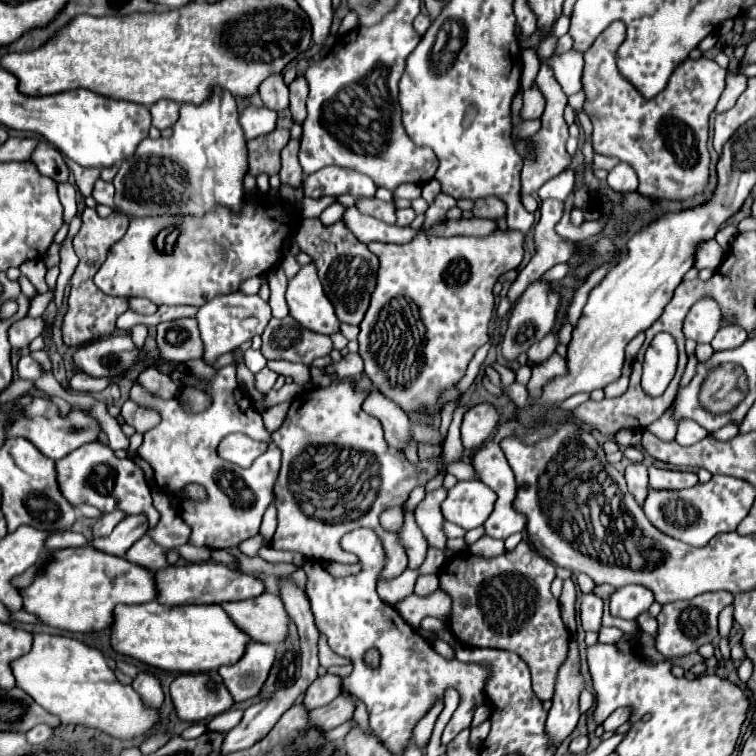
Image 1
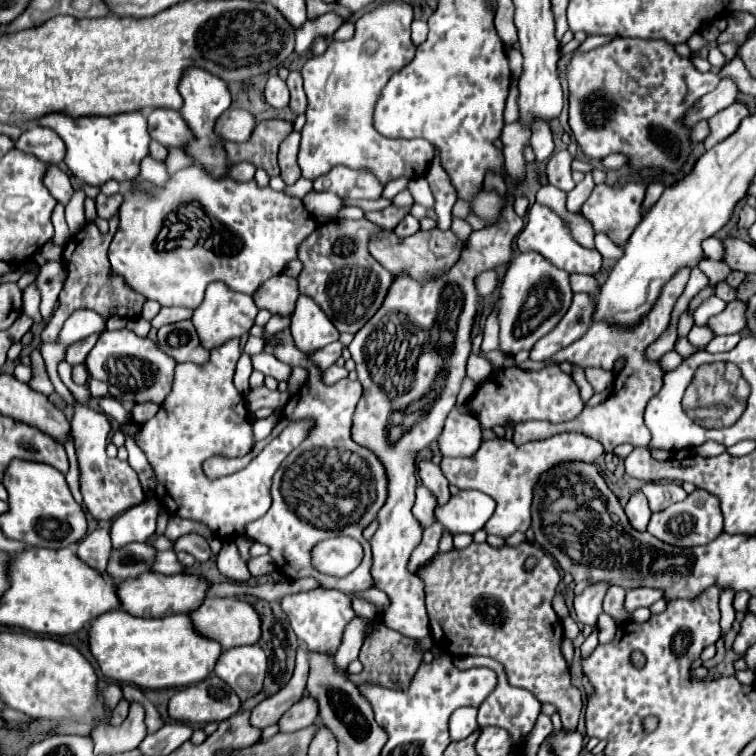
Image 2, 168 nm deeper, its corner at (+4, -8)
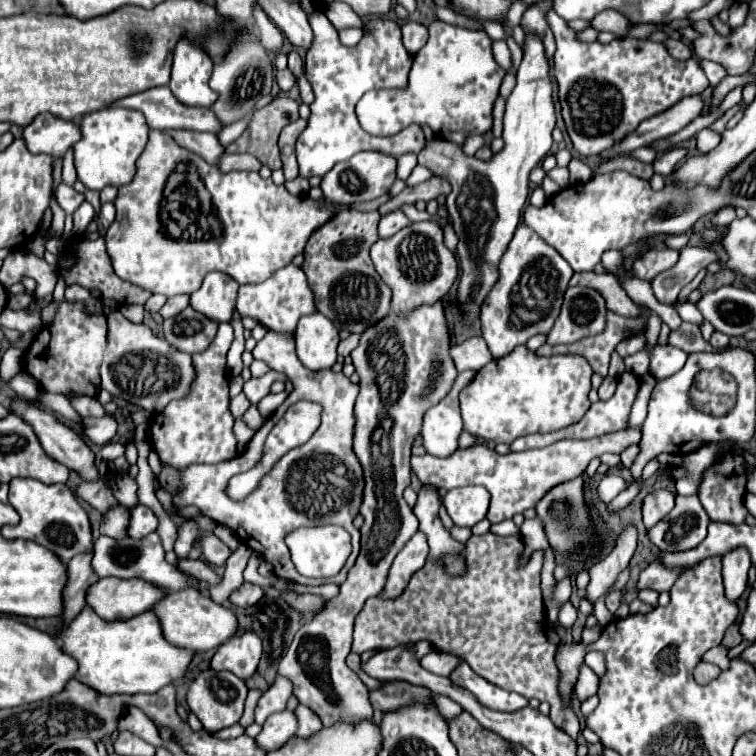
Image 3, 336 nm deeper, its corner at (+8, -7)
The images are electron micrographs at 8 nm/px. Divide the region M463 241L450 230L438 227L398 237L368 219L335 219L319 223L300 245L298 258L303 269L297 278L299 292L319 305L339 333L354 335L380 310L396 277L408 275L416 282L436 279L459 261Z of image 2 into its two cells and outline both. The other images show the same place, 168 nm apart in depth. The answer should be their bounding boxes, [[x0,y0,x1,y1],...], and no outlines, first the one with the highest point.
[[297,218,396,335],[368,227,463,283]]

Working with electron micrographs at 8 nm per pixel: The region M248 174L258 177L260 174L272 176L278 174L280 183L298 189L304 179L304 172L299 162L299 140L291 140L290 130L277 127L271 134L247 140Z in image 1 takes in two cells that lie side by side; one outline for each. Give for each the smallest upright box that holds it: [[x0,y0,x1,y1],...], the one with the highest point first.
[[247,127,291,175],[277,140,304,189]]

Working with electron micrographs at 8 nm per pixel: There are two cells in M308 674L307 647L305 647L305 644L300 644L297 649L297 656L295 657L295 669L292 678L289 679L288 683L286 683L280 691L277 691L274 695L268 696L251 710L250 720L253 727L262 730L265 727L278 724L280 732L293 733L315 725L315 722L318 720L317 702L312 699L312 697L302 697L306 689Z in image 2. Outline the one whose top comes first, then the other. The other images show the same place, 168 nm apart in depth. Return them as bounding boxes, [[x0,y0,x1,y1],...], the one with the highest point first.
[[250,644,308,730],[278,697,318,733]]

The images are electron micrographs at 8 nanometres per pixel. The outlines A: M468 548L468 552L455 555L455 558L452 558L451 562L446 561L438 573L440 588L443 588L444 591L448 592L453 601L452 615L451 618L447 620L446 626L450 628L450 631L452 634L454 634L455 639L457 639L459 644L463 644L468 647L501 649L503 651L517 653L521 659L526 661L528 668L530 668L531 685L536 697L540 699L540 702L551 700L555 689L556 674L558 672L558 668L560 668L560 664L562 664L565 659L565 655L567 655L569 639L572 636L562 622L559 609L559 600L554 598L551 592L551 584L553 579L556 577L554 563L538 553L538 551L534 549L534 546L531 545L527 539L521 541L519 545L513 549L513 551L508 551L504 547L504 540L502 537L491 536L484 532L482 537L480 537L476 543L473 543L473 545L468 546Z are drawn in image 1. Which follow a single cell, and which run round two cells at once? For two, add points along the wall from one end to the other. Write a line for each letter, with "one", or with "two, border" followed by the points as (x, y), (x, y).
A: two, border (507, 550), (489, 558), (478, 556), (468, 551)

